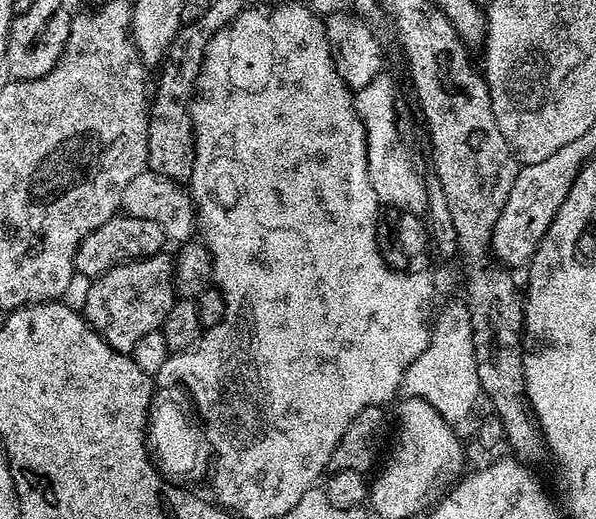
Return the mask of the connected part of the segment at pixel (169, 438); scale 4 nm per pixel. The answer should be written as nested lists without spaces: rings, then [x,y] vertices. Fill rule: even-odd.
[[[180,387],[175,389],[158,388],[153,395],[153,401],[149,404],[149,423],[147,426],[147,444],[152,460],[155,462],[162,474],[177,477],[201,477],[210,472],[211,469],[211,444],[209,436],[205,434],[205,425],[199,420],[198,414],[194,412],[193,398],[186,389]]]

